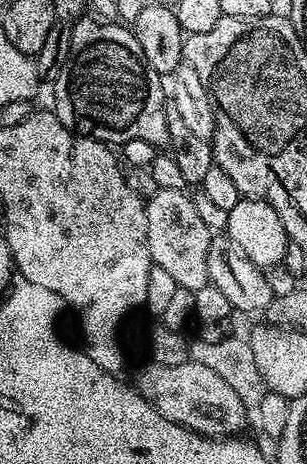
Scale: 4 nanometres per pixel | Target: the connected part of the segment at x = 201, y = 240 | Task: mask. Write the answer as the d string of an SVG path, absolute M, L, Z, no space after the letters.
M158 188L155 195L148 197L145 205L147 214L147 246L150 261L156 267L167 270L179 288L198 292L209 283L207 274L207 250L211 239L209 224L201 217L193 200L182 190Z

